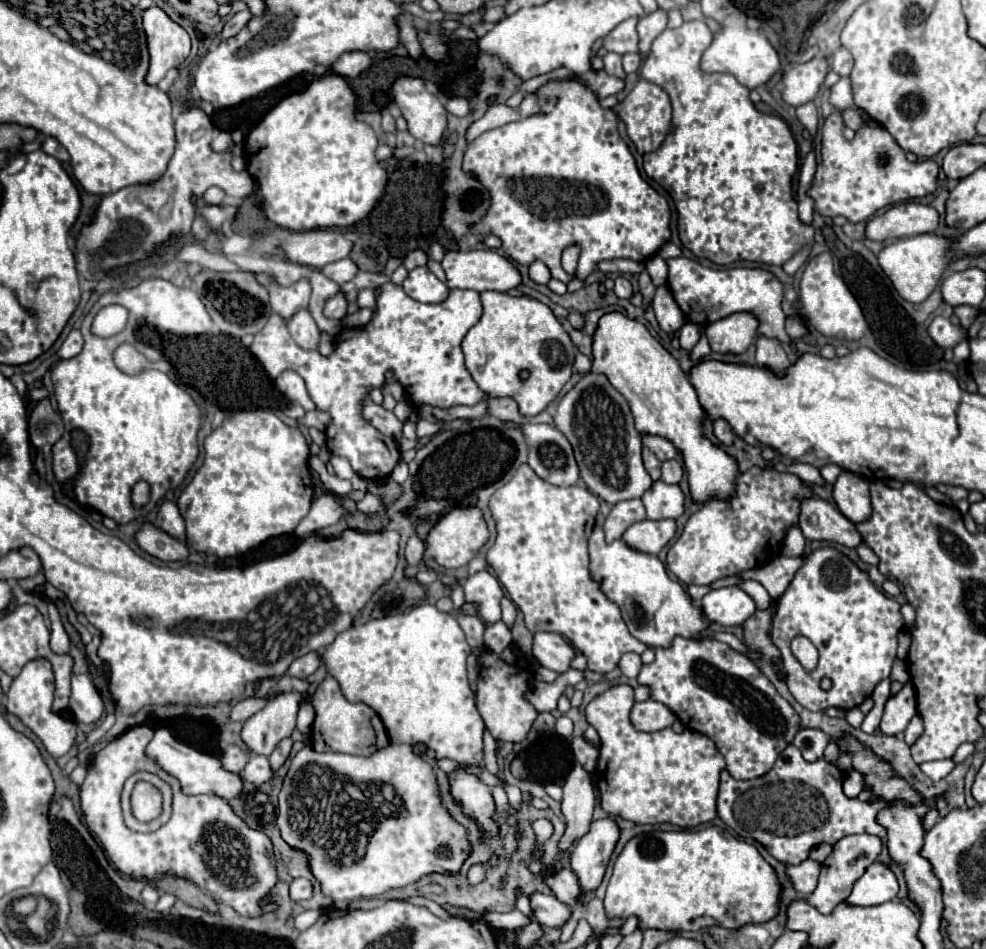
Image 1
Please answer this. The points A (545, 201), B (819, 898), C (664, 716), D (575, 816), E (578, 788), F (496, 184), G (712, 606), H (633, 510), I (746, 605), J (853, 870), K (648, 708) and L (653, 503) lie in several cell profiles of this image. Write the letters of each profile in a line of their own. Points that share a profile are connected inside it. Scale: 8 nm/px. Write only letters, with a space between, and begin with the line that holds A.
A F
B J
C K
D E
G I
H
L

